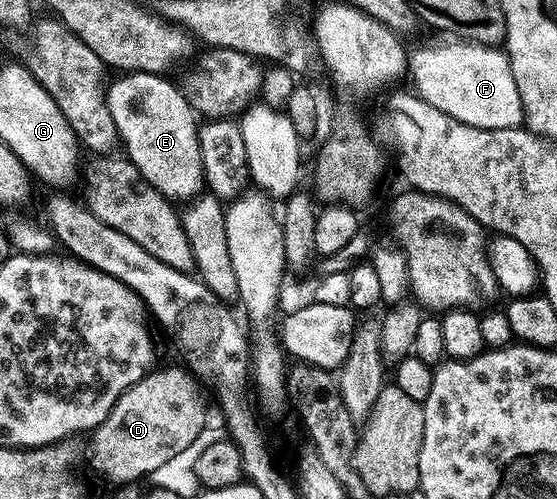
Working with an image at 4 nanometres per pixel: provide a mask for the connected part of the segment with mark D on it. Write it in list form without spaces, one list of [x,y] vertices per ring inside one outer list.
[[[178,366],[150,370],[119,396],[109,417],[92,431],[93,466],[107,481],[137,482],[140,478],[148,479],[155,468],[162,467],[167,460],[187,449],[207,426],[202,387],[188,369]]]

